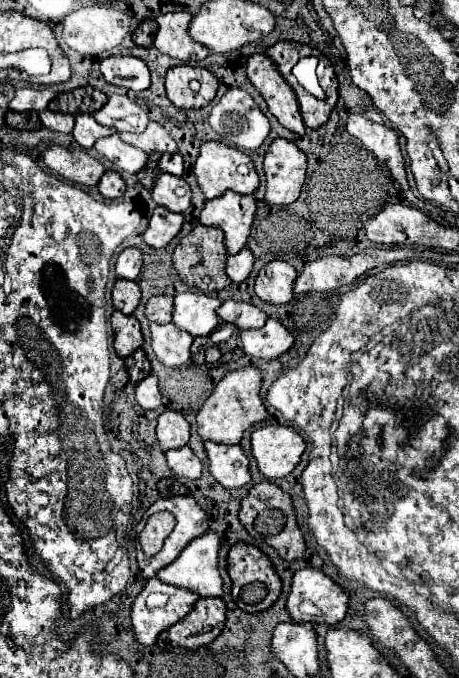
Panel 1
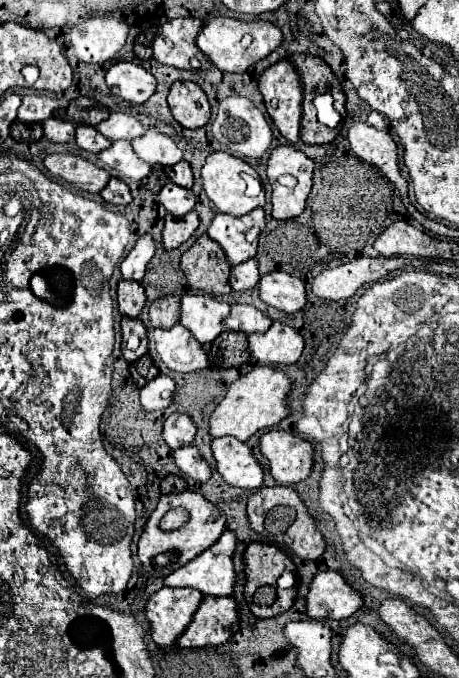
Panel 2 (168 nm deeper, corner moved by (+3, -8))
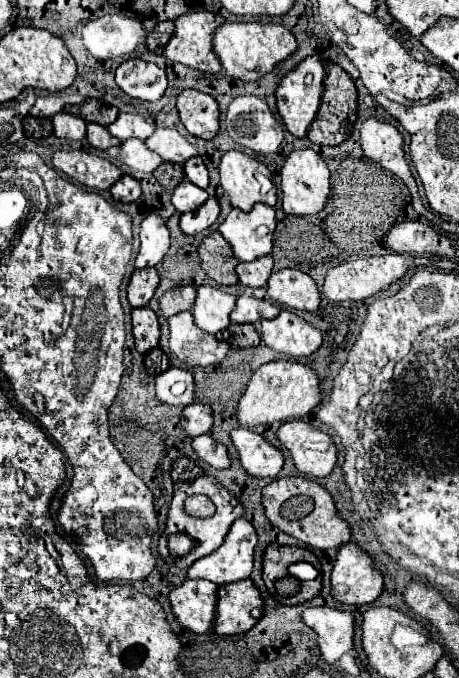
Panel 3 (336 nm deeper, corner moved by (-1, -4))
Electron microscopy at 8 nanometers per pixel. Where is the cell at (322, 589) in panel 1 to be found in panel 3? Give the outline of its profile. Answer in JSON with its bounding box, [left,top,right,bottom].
[331,542,383,604]

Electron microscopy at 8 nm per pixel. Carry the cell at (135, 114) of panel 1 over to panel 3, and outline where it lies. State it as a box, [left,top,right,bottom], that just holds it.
[107,112,155,140]

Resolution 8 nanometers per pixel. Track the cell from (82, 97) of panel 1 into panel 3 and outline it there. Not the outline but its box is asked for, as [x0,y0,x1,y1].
[65,98,119,126]

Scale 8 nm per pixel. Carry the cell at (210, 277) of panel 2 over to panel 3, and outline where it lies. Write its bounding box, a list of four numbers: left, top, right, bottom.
[197,232,239,286]

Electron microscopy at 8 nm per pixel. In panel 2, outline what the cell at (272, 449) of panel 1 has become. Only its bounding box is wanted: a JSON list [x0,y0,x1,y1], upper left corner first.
[259,430,315,486]

